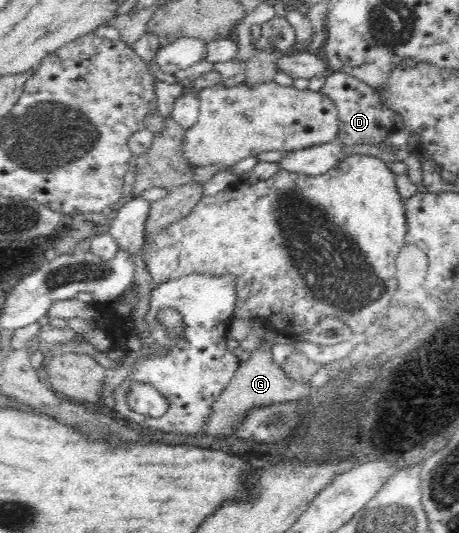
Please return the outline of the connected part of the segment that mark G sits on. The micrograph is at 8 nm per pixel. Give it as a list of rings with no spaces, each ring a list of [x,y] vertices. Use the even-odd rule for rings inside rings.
[[[259,345],[248,360],[240,363],[231,383],[223,390],[219,398],[212,402],[211,412],[202,428],[202,434],[205,436],[231,435],[235,424],[241,422],[247,416],[247,412],[253,410],[255,406],[271,406],[271,404],[302,399],[314,390],[317,388],[313,388],[310,382],[301,385],[299,381],[289,379],[281,365],[279,366],[273,361],[270,348],[262,348],[262,345]]]

